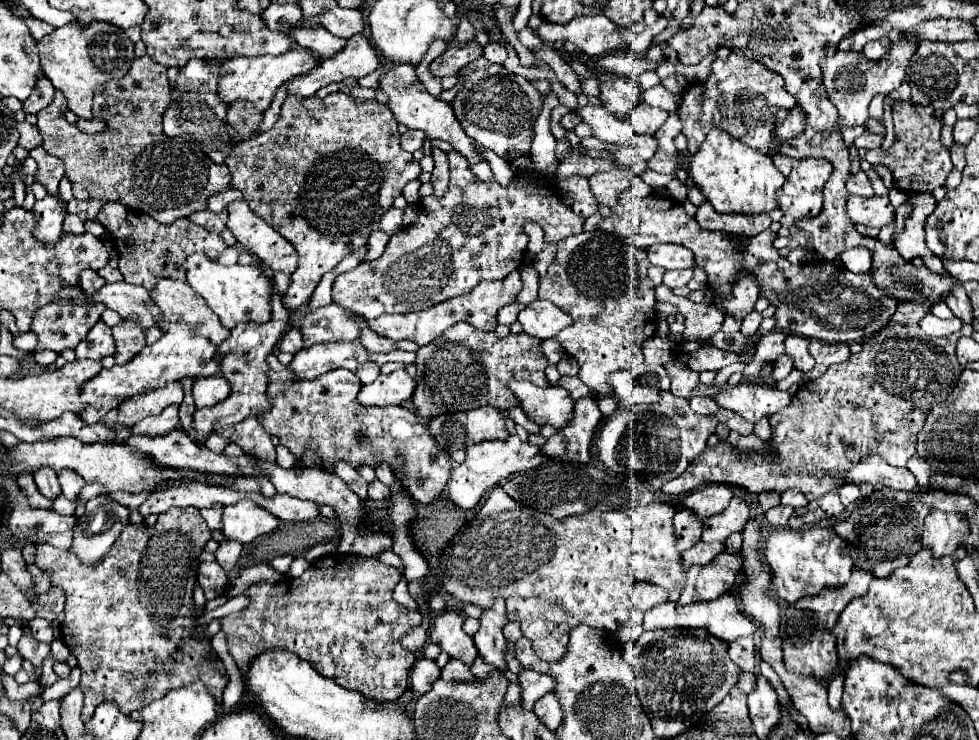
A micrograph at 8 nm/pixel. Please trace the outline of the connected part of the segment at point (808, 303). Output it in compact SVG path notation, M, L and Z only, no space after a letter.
M649 195L643 199L621 197L619 205L613 207L613 217L603 219L599 223L599 229L607 231L607 233L621 235L621 237L635 237L635 247L639 247L639 249L647 249L653 243L677 243L681 247L687 247L695 255L695 267L699 267L707 273L709 287L723 299L731 297L731 289L733 289L733 285L737 285L737 273L739 271L749 273L753 277L753 281L759 285L759 297L765 297L769 301L769 305L773 305L777 309L777 313L775 313L777 327L785 329L785 333L791 333L791 335L819 339L825 343L853 343L853 341L863 343L867 337L877 333L891 319L891 315L897 309L895 297L887 295L885 289L877 287L873 283L871 273L851 273L841 265L841 261L837 265L827 259L823 259L823 263L821 261L805 261L799 265L791 265L787 261L787 257L783 257L779 253L779 249L775 249L775 245L773 245L773 241L777 239L775 231L767 229L755 237L735 237L735 235L725 235L723 231L705 231L699 227L695 217L689 217L685 213L681 203L671 203L671 199L667 199L667 197L663 197L663 201L667 207L655 205L655 195Z

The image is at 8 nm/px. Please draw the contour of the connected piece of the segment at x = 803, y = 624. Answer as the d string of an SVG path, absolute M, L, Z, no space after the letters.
M853 569L851 581L849 585L845 585L845 589L833 589L833 593L823 593L821 597L797 601L797 605L781 605L781 639L787 671L797 675L809 675L815 679L827 679L833 673L839 659L831 629L847 603L867 593L871 579L875 579L871 573Z

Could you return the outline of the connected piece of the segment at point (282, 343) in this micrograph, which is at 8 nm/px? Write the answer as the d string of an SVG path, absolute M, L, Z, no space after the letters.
M289 329L277 343L277 349L279 351L285 351L285 353L297 353L303 349L303 337L301 337L301 331L299 329Z

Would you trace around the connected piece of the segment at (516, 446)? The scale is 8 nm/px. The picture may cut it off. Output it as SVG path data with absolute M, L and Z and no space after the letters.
M511 435L507 441L485 441L467 449L465 463L451 469L451 481L447 485L449 499L461 509L473 509L481 497L485 497L499 481L507 479L513 473L535 469L541 463L547 463L549 457L541 453L539 447L521 441L517 435Z

